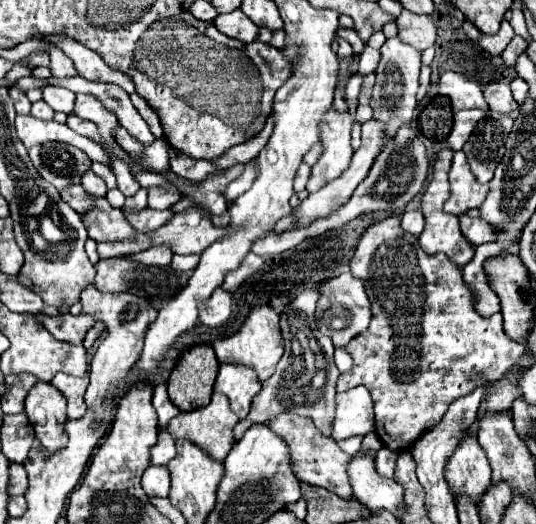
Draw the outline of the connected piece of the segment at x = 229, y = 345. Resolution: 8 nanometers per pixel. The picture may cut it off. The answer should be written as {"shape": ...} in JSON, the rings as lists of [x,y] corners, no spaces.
{"shape":[[[261,305],[249,311],[245,323],[229,337],[223,339],[215,339],[213,349],[217,353],[217,359],[221,363],[247,363],[249,367],[253,367],[259,375],[259,381],[269,379],[275,373],[275,365],[283,355],[283,337],[281,337],[281,329],[279,329],[279,313],[269,307],[269,305]]]}

